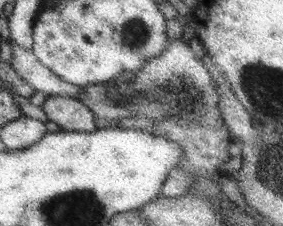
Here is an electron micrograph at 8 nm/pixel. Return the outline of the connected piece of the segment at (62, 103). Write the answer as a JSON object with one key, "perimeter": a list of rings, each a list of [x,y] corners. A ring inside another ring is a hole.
{"perimeter":[[[48,95],[41,107],[61,130],[91,133],[98,128],[95,114],[77,98]]]}

